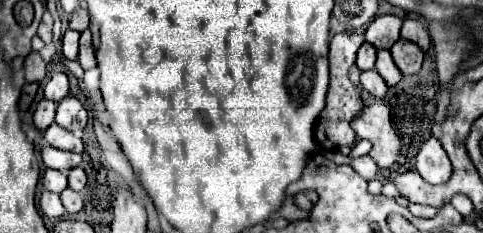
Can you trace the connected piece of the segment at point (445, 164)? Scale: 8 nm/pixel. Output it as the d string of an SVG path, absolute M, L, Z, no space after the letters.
M437 138L423 142L417 154L417 172L429 184L443 184L451 178L451 160Z

